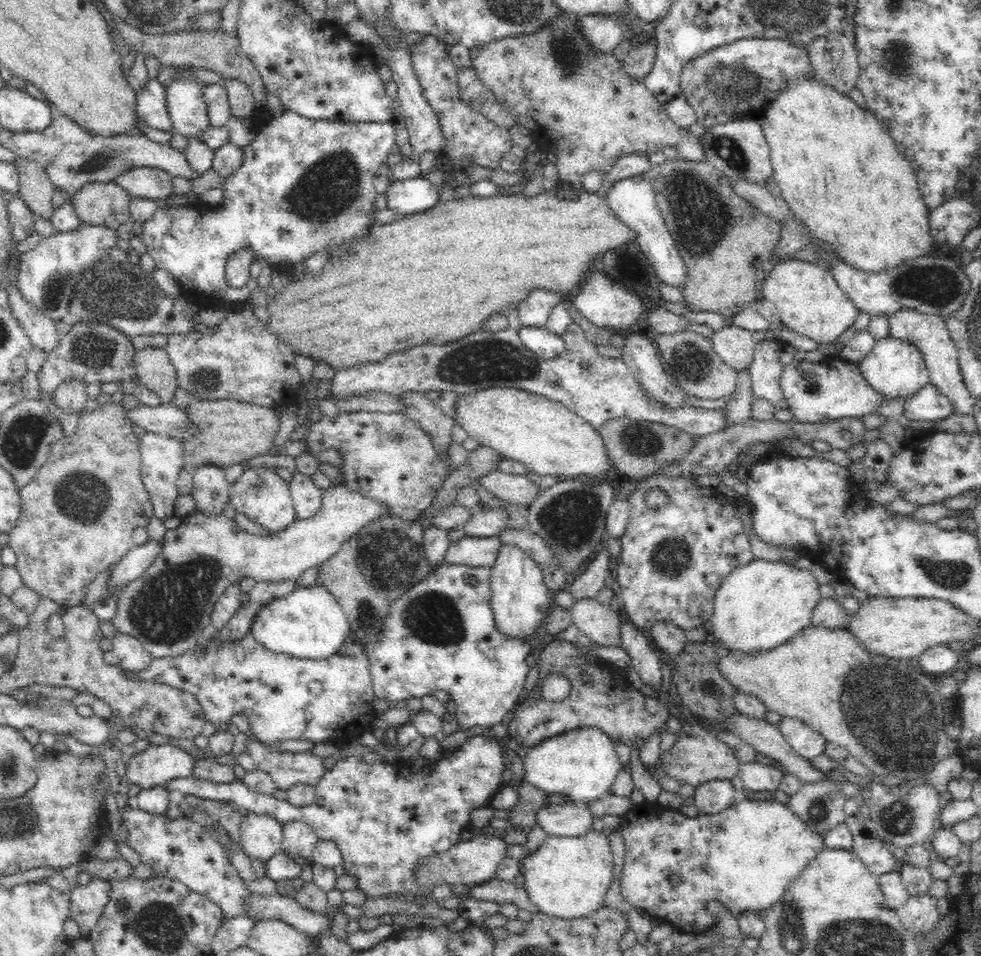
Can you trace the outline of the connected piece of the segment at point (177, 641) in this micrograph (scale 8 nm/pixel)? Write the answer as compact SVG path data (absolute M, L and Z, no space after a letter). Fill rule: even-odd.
M333 484L330 488L321 492L321 506L314 516L305 519L296 519L292 524L290 524L290 526L288 526L288 528L284 528L280 530L280 532L271 533L270 536L267 534L266 536L250 534L244 529L238 527L236 523L232 522L223 514L205 514L205 512L200 512L199 510L193 510L186 516L180 518L180 525L178 527L166 530L162 539L162 550L158 552L156 560L146 568L145 571L143 571L142 576L139 576L132 582L129 582L123 590L121 590L121 594L117 598L118 609L116 615L111 620L112 625L117 628L118 633L129 634L130 636L138 639L145 648L145 651L152 655L152 658L166 658L184 654L187 650L194 649L198 642L202 641L202 630L211 624L211 615L214 610L214 603L226 590L226 587L240 582L243 577L252 577L256 581L296 581L305 570L308 570L308 568L320 566L326 562L327 558L334 556L334 553L338 552L341 544L344 544L346 540L352 538L352 536L356 536L356 534L360 532L360 528L364 528L364 526L366 526L366 524L370 524L372 520L378 520L378 517L385 515L389 516L388 509L386 509L386 505L384 505L384 503L378 503L376 499L364 497L362 493L350 491L350 488L337 484Z

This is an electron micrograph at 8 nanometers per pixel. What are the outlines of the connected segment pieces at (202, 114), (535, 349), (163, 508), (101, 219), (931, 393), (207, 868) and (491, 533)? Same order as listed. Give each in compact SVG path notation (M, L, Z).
M189 66L182 67L184 70L166 84L164 92L172 132L192 139L202 134L209 127L210 121L207 104L203 99L205 85L196 84L189 78Z
M520 327L520 341L528 351L542 359L554 359L565 351L564 337L549 332L545 327Z
M148 432L140 439L139 449L142 481L146 491L148 491L148 495L150 495L152 507L154 507L154 516L159 519L175 516L174 504L179 495L176 489L176 481L184 468L181 441Z
M90 182L84 184L70 198L82 223L104 225L117 229L129 218L132 196L115 182Z
M926 384L916 395L905 401L904 415L910 420L934 422L947 419L954 413L950 400L932 384Z
M134 803L129 806L128 810L120 812L122 825L130 833L126 842L139 854L142 863L150 865L150 870L153 870L156 877L170 878L186 884L190 890L215 902L225 917L247 916L244 905L252 892L231 866L228 854L216 837L183 816L170 820L164 814L152 815L140 811Z
M492 508L471 513L464 523L465 536L478 538L494 537L507 527L508 515L505 510Z

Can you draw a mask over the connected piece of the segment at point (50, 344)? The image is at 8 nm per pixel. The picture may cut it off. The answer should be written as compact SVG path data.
M8 285L5 290L9 309L29 337L32 347L46 352L58 348L60 334L55 328L54 320L44 316L30 301L26 301L17 285Z

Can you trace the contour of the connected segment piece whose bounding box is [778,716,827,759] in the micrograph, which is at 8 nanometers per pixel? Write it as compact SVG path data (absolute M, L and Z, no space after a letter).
M784 716L782 722L778 724L778 730L782 732L782 736L794 749L794 752L800 756L812 759L824 753L824 744L827 740L801 720Z

